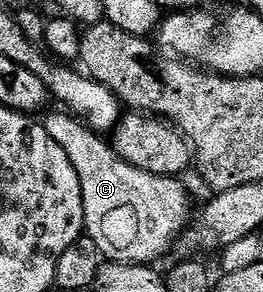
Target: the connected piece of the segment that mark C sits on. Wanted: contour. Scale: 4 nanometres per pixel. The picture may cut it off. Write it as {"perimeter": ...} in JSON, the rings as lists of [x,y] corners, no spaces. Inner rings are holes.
{"perimeter":[[[68,111],[44,114],[43,131],[63,147],[67,159],[71,159],[71,167],[81,180],[83,191],[83,215],[85,216],[85,233],[95,239],[95,247],[99,247],[102,258],[109,261],[126,261],[129,265],[148,265],[157,262],[165,252],[174,248],[175,242],[185,232],[191,221],[189,213],[189,193],[176,177],[160,177],[147,171],[139,171],[129,161],[123,161],[113,150],[112,144],[102,134],[93,132],[84,121]]]}

